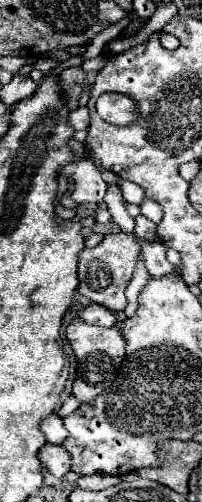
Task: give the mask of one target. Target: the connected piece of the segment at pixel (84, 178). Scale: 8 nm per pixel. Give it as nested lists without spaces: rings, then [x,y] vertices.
[[[90,159],[74,161],[74,163],[66,165],[62,171],[68,177],[74,177],[74,181],[76,181],[76,189],[72,193],[72,199],[76,203],[80,203],[80,205],[84,205],[84,203],[98,205],[104,199],[108,185],[100,177],[98,167],[94,167],[94,163],[90,163]]]

